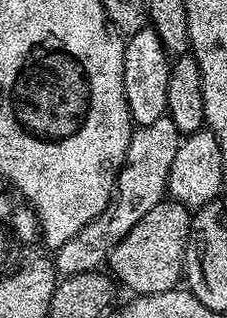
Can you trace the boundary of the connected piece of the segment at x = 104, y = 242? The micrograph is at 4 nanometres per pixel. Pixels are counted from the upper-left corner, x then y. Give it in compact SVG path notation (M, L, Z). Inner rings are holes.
M164 116L161 120L153 120L153 124L138 127L132 133L127 149L127 158L119 170L117 189L113 201L106 212L97 216L73 240L65 240L54 251L53 265L60 275L84 274L90 270L99 270L108 261L111 249L118 242L129 236L129 228L149 212L159 202L164 201L167 194L169 168L173 168L173 156L177 156L177 148L181 141L179 129L173 120Z

